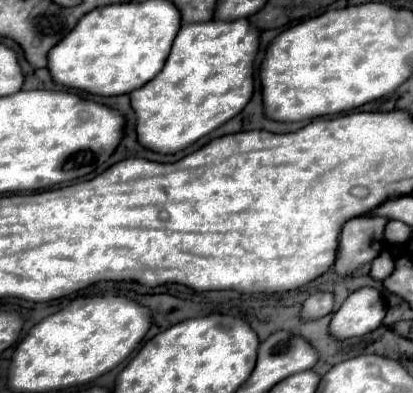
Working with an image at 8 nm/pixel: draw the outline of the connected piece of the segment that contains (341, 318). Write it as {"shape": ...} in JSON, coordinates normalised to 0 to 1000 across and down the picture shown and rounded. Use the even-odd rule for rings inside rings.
{"shape":[[[879,730],[850,746],[797,822],[797,852],[811,863],[874,858],[908,842],[932,807],[932,776],[923,746],[898,730]]]}

